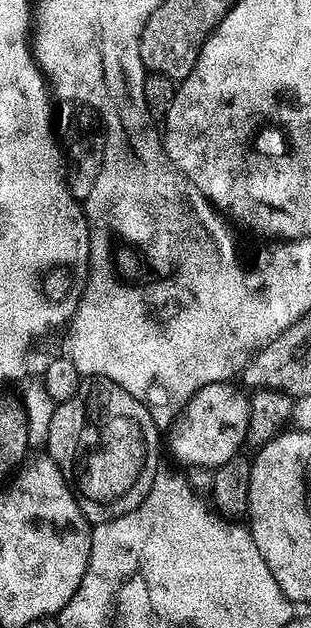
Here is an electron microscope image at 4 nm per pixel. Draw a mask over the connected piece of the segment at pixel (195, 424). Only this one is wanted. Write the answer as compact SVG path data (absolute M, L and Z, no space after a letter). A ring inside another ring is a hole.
M233 382L209 383L204 385L184 405L177 419L169 428L170 451L182 462L191 467L215 468L224 465L232 456L243 450L248 431L250 400Z

